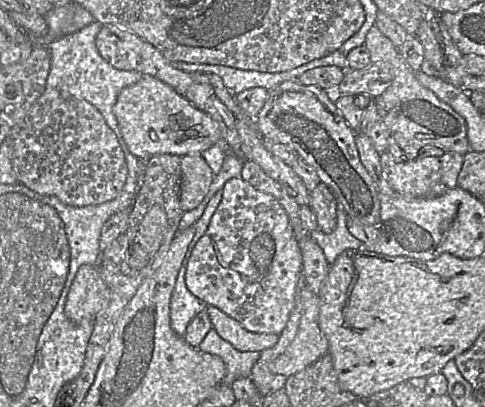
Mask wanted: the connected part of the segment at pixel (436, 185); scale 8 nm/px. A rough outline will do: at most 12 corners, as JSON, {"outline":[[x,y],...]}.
{"outline":[[380,153],[385,179],[408,199],[457,187],[464,156],[396,162]]}

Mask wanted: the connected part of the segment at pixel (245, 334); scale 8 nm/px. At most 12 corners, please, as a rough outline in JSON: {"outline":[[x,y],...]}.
{"outline":[[219,308],[206,311],[212,329],[241,352],[274,346],[276,334],[248,331]]}

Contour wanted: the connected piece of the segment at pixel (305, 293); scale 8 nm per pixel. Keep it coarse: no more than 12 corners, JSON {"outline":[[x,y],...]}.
{"outline":[[303,282],[297,333],[271,363],[286,378],[328,353],[319,295]]}

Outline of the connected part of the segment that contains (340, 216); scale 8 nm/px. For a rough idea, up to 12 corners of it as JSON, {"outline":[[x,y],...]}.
{"outline":[[337,207],[334,230],[319,228],[309,234],[332,265],[348,249],[362,242],[347,228],[347,213]]}

